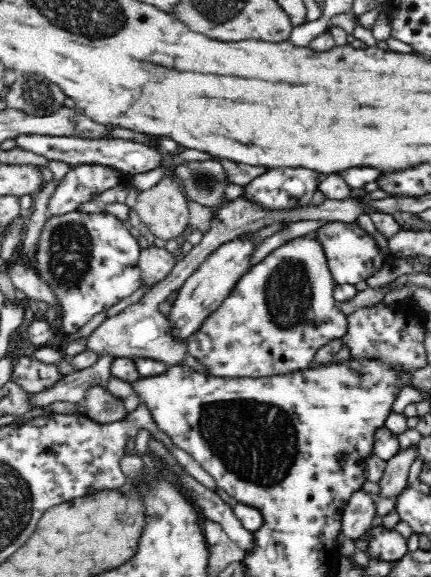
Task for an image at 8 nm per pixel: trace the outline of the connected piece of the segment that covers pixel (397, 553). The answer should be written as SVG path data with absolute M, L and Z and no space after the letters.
M381 526L372 532L369 552L372 557L369 558L396 561L403 558L408 552L407 539L397 533L395 529L388 530Z

